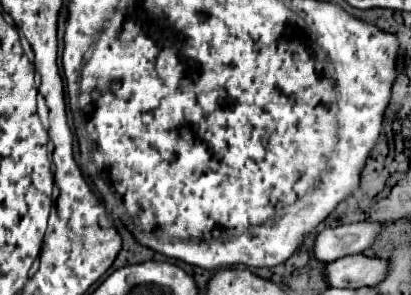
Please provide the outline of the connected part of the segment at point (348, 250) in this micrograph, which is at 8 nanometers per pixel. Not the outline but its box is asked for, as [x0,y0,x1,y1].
[313,222,381,262]

